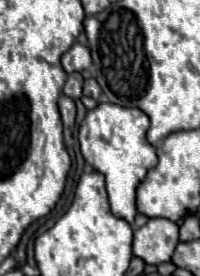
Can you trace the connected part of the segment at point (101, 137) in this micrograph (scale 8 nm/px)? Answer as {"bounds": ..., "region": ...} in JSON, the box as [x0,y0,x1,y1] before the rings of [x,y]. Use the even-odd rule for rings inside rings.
{"bounds":[78,102,158,222],"region":[[[100,102],[96,108],[88,110],[78,132],[80,150],[84,160],[106,178],[106,190],[110,208],[116,216],[134,222],[136,216],[136,186],[146,176],[150,168],[158,164],[156,148],[146,140],[150,120],[138,108],[126,108],[110,102]]]}

